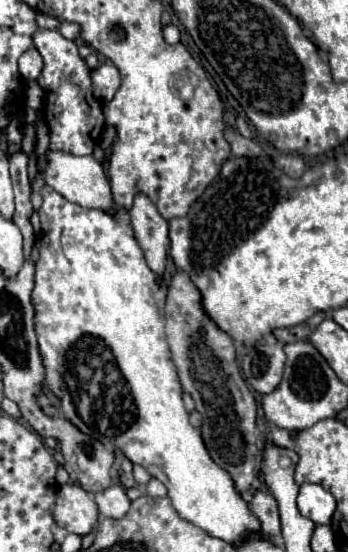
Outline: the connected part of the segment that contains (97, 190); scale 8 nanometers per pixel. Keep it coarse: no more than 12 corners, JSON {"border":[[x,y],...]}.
{"border":[[46,152],[42,180],[68,202],[116,214],[94,156]]}

